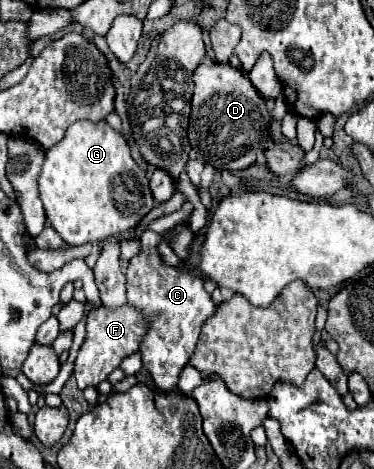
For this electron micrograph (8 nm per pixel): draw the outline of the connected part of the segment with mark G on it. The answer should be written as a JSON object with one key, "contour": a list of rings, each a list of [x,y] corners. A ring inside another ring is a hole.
{"contour":[[[106,120],[72,124],[60,144],[46,150],[38,186],[46,218],[68,246],[106,240],[132,230],[154,206],[146,170],[134,162],[128,142]]]}

